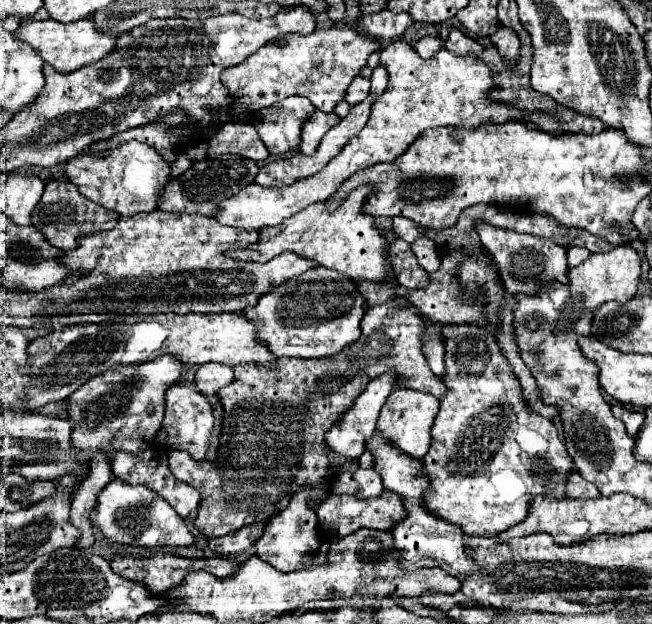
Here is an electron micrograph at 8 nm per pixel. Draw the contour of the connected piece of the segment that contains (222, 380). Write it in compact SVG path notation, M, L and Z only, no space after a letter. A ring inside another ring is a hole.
M204 364L196 372L196 386L202 394L216 394L216 390L232 382L234 372L226 364Z

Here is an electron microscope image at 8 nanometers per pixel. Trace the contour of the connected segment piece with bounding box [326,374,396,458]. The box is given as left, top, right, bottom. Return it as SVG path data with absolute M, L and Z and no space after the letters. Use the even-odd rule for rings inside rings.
M382 374L380 378L376 378L374 382L370 382L368 388L366 388L366 392L360 394L360 398L356 398L356 404L326 434L328 448L334 450L340 456L346 456L346 458L360 458L360 454L366 450L366 440L374 434L376 418L380 414L380 408L384 406L384 402L390 396L390 392L392 392L394 386L396 386L396 376L394 374Z

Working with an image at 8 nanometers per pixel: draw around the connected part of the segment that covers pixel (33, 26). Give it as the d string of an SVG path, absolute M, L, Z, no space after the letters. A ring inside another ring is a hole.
M48 18L44 22L28 20L28 22L20 24L14 38L16 38L16 42L24 42L24 44L32 46L44 58L44 62L48 62L60 74L74 72L74 70L82 68L84 64L90 64L90 62L96 62L96 60L104 58L106 54L112 52L112 46L116 44L116 36L98 34L98 30L94 28L94 24L88 18L68 22L68 24L60 24L52 18Z

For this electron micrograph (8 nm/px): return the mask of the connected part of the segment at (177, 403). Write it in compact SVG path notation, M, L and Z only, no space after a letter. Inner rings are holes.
M174 384L165 392L165 413L164 413L164 432L166 432L166 446L170 450L184 450L188 452L194 460L204 460L208 452L208 440L212 436L212 426L214 426L214 416L212 416L212 406L208 400L184 386L184 384Z

